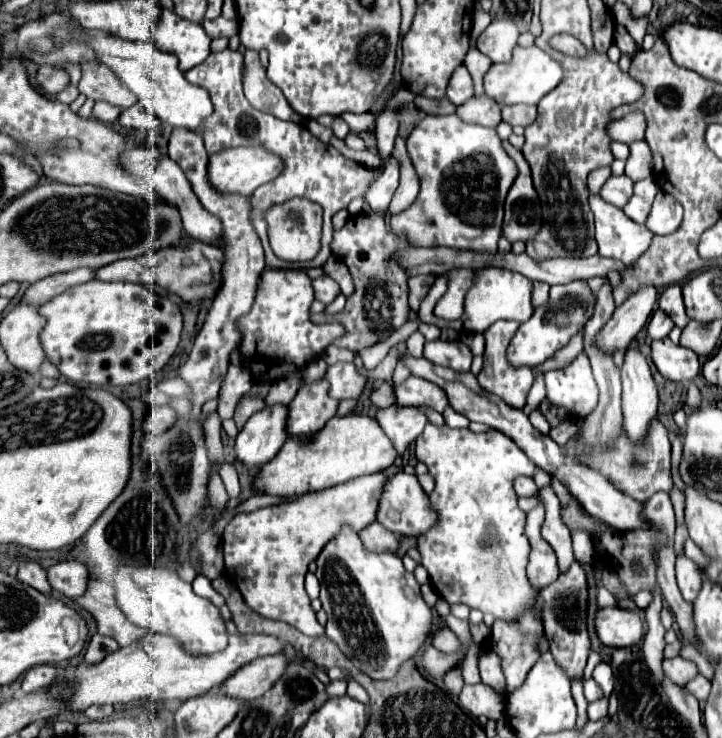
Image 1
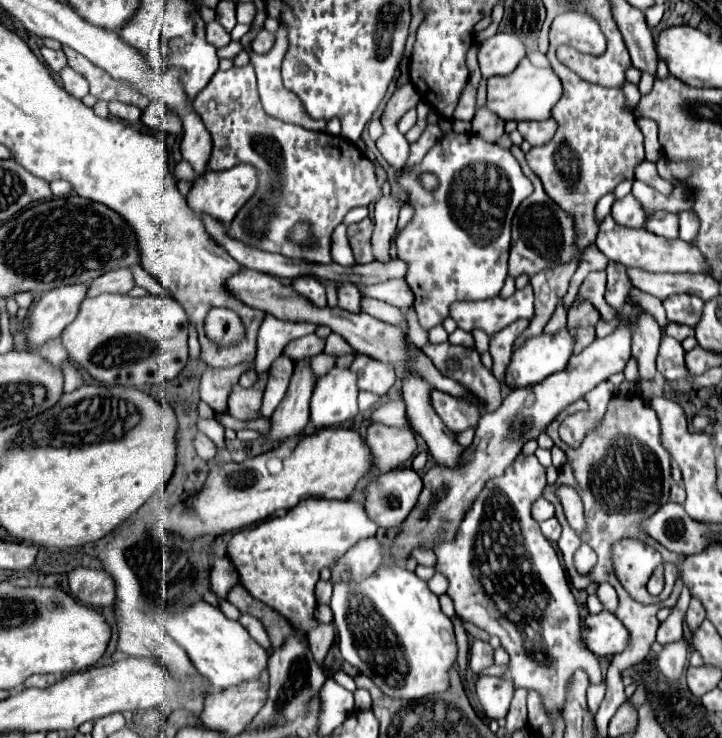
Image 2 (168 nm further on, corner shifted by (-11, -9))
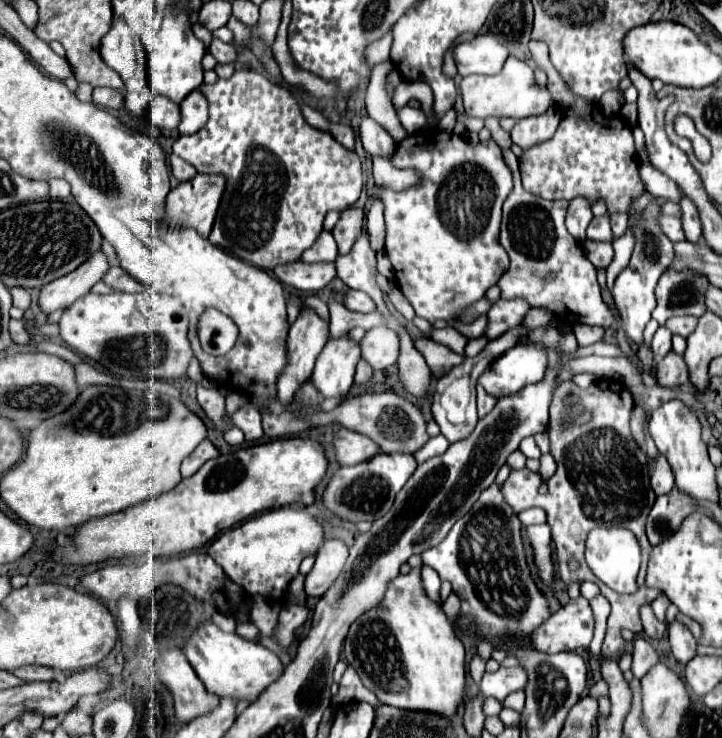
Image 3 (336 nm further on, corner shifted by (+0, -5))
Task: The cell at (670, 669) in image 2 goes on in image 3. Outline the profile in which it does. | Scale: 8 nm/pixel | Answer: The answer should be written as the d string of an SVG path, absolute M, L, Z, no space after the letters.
M643 605L641 607L641 619L643 619L643 633L647 637L651 637L653 641L661 641L665 637L665 631L667 631L667 625L663 621L657 621L651 607L649 605Z

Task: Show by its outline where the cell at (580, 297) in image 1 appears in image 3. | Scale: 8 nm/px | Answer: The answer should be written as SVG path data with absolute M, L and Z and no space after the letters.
M527 341L493 361L493 367L481 375L479 383L495 397L511 395L529 383L541 381L545 369L547 351L541 345Z

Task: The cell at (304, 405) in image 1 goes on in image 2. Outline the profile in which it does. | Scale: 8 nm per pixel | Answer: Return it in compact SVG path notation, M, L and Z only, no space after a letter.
M332 367L314 387L310 421L316 429L350 421L358 413L356 373L350 367Z

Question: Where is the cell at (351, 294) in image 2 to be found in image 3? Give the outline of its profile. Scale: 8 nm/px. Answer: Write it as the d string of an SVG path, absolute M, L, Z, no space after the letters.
M347 289L345 297L343 297L343 305L349 311L357 311L357 313L371 313L375 309L375 303L369 299L369 295L355 291L355 289Z

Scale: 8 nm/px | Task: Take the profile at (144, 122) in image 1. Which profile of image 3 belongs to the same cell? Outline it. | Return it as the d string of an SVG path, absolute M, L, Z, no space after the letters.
M153 93L153 99L147 109L147 119L161 129L175 129L181 121L179 105L159 93Z

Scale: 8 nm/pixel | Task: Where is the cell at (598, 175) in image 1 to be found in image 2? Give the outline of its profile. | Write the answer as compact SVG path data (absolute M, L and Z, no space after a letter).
M612 193L604 195L604 197L596 203L596 221L598 221L598 223L600 223L606 215L610 215L610 207L612 207L612 203L614 203L614 195L612 195Z

